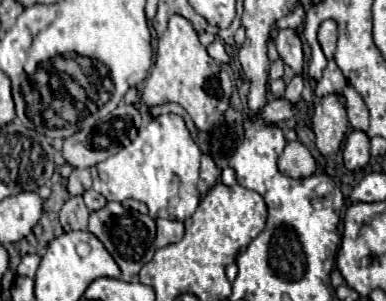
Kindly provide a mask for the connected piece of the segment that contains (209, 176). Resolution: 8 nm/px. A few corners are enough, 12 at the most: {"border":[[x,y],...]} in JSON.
{"border":[[203,154],[200,178],[213,188],[219,180],[215,162]]}

